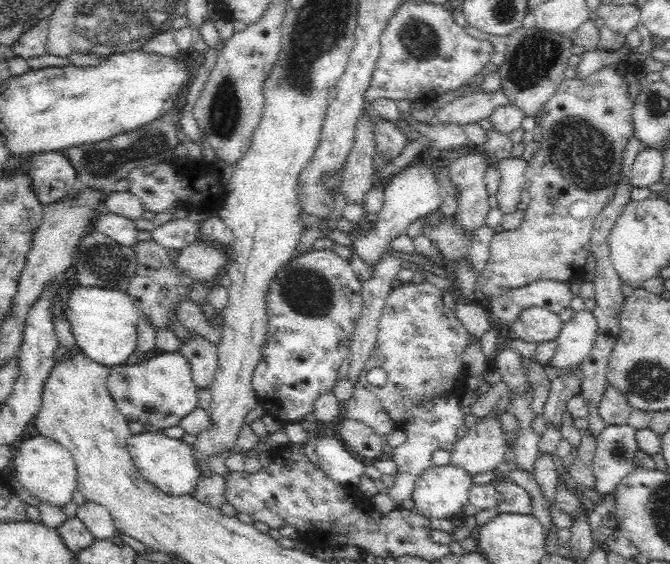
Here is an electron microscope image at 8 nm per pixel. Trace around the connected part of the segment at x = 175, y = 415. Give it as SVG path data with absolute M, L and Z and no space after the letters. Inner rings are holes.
M155 351L134 364L124 363L109 367L106 386L115 399L119 414L130 423L150 425L156 429L180 425L182 418L198 407L197 386L192 380L190 363L178 351Z

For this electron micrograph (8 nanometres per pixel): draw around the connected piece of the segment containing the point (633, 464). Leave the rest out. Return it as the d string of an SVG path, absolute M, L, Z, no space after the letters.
M628 422L605 426L595 438L595 444L594 489L605 496L611 495L628 474L640 467L635 458L640 450L636 428Z

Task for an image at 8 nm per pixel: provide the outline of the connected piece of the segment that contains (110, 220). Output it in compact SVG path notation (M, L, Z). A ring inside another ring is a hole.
M102 210L94 221L91 231L112 237L118 244L127 247L137 242L139 232L133 220L128 217Z

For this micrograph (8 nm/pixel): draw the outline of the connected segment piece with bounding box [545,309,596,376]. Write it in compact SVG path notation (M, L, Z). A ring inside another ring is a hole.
M589 310L576 312L568 323L560 328L556 348L545 364L551 376L561 374L566 369L579 364L588 356L596 340L596 319Z

